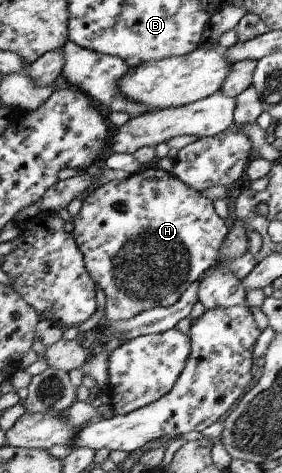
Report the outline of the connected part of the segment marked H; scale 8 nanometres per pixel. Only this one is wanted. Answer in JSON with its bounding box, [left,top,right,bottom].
[68,165,228,321]

